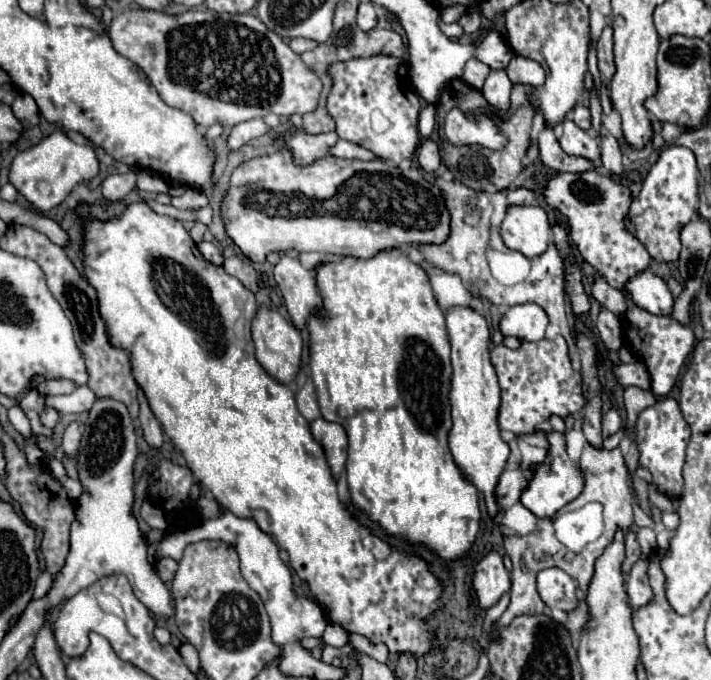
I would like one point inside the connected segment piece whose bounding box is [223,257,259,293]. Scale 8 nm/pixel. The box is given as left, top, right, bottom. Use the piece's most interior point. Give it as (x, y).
(241, 268)

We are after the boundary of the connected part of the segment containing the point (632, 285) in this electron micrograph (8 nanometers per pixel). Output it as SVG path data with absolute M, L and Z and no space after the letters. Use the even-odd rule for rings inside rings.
M649 269L637 273L637 277L631 277L625 283L625 291L637 307L653 315L669 315L673 309L671 291L663 283L663 279L653 275Z

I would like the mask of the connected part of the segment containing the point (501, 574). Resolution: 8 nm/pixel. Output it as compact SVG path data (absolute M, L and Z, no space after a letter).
M489 553L479 561L473 575L473 589L477 597L477 605L481 609L489 609L499 603L501 595L507 593L511 587L509 573L503 565L501 555Z

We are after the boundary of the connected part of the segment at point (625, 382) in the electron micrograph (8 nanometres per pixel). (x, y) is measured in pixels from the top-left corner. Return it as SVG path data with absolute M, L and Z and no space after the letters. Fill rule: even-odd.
M643 363L637 365L613 365L613 375L617 379L617 383L625 389L629 385L641 387L641 389L649 389L651 387L651 379L647 375L647 369Z

